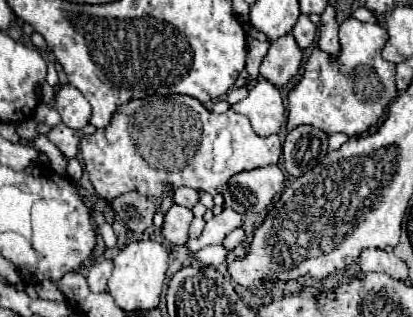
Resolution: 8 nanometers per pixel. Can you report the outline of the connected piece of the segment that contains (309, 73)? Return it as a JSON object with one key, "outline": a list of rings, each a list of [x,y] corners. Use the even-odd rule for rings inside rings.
{"outline":[[[351,16],[339,26],[339,42],[341,52],[335,64],[321,54],[309,58],[309,68],[305,68],[301,82],[289,92],[287,130],[309,124],[325,134],[343,132],[347,136],[357,136],[377,124],[391,100],[397,96],[395,64],[381,56],[381,48],[387,42],[387,30],[383,26],[367,24]],[[313,58],[323,60],[319,66],[325,68],[311,68]]]}

